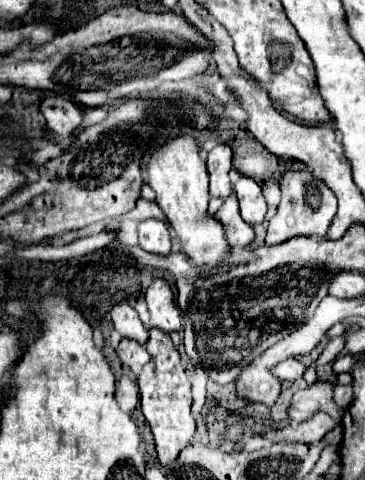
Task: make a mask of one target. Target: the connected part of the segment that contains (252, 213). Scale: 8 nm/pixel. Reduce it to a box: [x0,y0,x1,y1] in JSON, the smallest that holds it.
[233,177,267,225]

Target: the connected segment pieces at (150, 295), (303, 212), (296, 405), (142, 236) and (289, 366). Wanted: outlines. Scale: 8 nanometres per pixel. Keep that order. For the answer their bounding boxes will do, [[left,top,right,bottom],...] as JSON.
[[145,279,181,331],[265,171,337,245],[287,381,343,423],[137,219,171,255],[271,357,305,381]]

